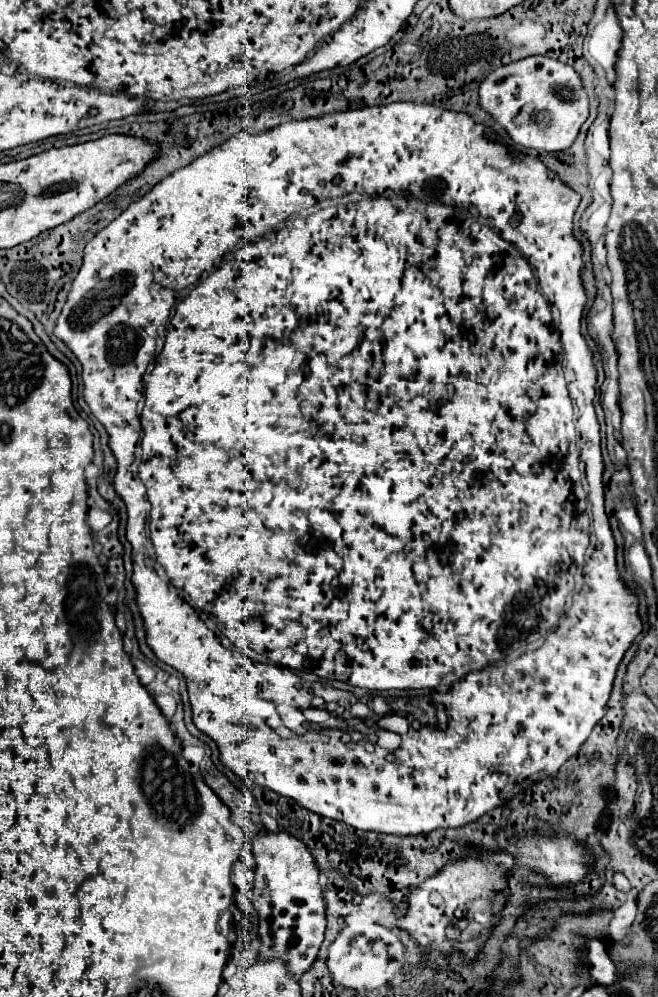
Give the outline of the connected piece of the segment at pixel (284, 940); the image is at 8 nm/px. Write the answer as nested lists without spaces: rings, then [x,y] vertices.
[[[269,832],[255,834],[255,836],[251,836],[251,846],[253,846],[253,852],[255,852],[255,862],[257,862],[257,868],[255,868],[255,890],[253,890],[253,900],[251,900],[253,910],[257,912],[257,938],[259,938],[259,942],[261,942],[257,958],[259,958],[259,960],[285,960],[285,962],[289,964],[289,972],[291,972],[293,976],[301,976],[301,974],[305,974],[305,972],[311,968],[311,964],[315,962],[315,958],[317,958],[317,954],[319,954],[319,948],[321,948],[321,942],[323,942],[323,938],[325,938],[325,900],[323,900],[323,888],[321,888],[321,884],[319,884],[319,870],[317,870],[311,854],[309,854],[309,850],[305,848],[305,844],[301,844],[301,840],[293,838],[293,836],[287,834],[287,832],[279,832],[279,834],[269,834]]]

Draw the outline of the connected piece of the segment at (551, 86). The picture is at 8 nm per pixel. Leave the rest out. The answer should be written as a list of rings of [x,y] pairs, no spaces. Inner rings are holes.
[[[527,56],[493,70],[479,86],[479,100],[495,122],[509,132],[513,142],[547,152],[561,152],[573,146],[581,124],[589,116],[589,96],[583,88],[581,76],[573,66],[549,56]],[[539,112],[551,114],[545,128],[535,122]]]

